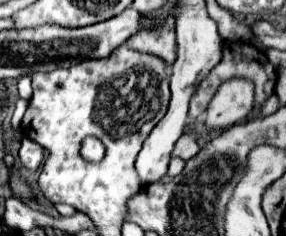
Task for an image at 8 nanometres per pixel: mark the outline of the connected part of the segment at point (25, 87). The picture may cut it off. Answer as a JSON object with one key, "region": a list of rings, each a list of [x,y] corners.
{"region":[[[24,75],[20,80],[18,80],[18,94],[19,97],[25,99],[25,100],[30,100],[32,97],[33,89],[31,85],[31,77],[30,75]]]}

